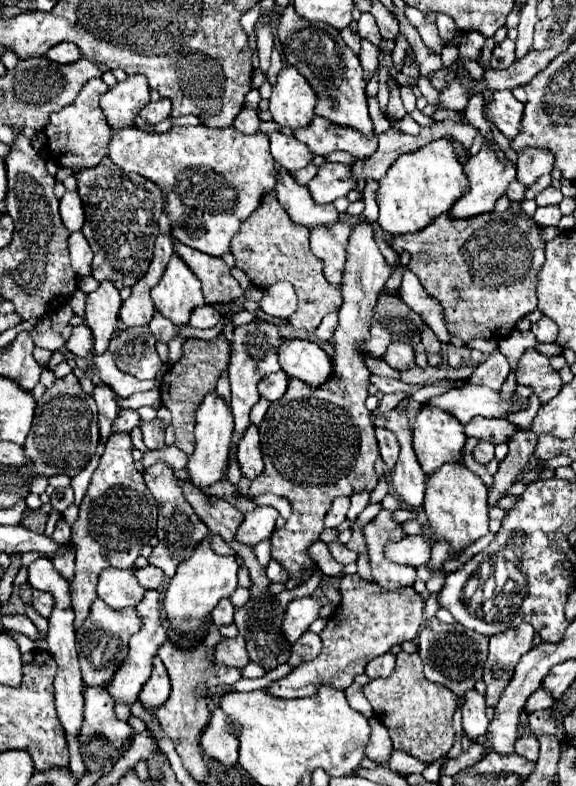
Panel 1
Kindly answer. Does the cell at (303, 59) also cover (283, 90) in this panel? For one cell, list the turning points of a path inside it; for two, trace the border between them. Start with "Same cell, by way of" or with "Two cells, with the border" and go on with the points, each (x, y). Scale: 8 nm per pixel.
Two cells, with the border (287, 64), (297, 68), (315, 91), (317, 105), (314, 109), (314, 115)

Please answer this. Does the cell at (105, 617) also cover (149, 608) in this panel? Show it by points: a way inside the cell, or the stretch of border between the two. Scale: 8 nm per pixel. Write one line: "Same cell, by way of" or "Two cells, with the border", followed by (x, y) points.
Two cells, with the border (111, 681), (128, 656), (129, 640), (141, 630), (142, 619), (141, 615), (138, 615), (136, 608)

